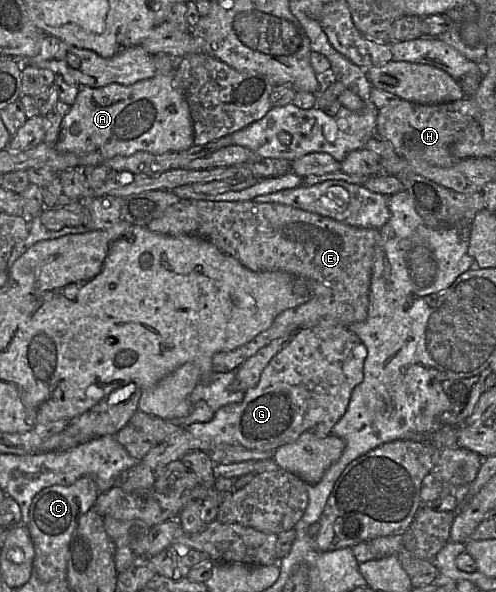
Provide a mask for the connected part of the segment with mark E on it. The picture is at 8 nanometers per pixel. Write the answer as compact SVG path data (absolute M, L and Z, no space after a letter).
M183 199L176 204L170 206L166 209L162 216L151 221L147 226L148 230L154 233L168 235L168 236L180 236L189 235L196 236L206 239L213 245L215 245L222 252L236 258L243 266L246 268L257 271L257 272L268 272L268 271L284 271L290 273L296 277L306 280L312 290L312 298L304 304L297 307L287 309L280 313L272 323L272 325L265 331L259 333L248 343L236 348L232 351L222 351L216 353L212 358L212 367L215 372L225 373L241 366L248 358L252 357L257 351L259 351L264 346L270 344L272 341L281 338L285 335L294 335L299 330L314 327L319 324L340 324L348 327L351 323L363 322L366 320L368 315L368 305L369 305L369 291L370 291L370 279L372 273L372 259L375 247L379 241L380 233L379 229L364 229L353 227L328 217L323 217L321 215L297 209L288 205L276 204L276 203L257 203L253 200L243 201L243 202L211 202L203 200L192 200Z

